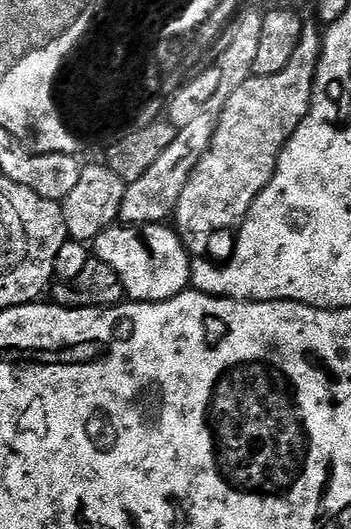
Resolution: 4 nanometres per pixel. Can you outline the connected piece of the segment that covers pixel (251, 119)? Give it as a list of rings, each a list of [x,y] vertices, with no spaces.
[[[308,21],[304,24],[304,32],[298,41],[298,49],[294,49],[294,57],[290,57],[290,65],[286,65],[286,69],[282,69],[282,73],[274,73],[273,75],[253,75],[242,85],[238,85],[238,89],[234,89],[234,93],[230,93],[230,97],[226,101],[226,105],[220,111],[220,119],[216,123],[216,132],[212,138],[212,144],[208,146],[208,152],[204,154],[198,161],[198,165],[190,173],[190,177],[186,181],[186,185],[182,189],[182,197],[178,197],[178,205],[174,212],[174,230],[176,235],[182,241],[182,245],[187,249],[189,256],[192,257],[208,257],[211,256],[212,246],[216,243],[216,238],[223,231],[239,228],[245,217],[248,216],[248,211],[254,205],[254,201],[262,193],[262,189],[272,179],[272,174],[276,172],[276,163],[280,159],[280,154],[285,145],[290,141],[290,137],[298,129],[298,125],[306,117],[306,113],[312,104],[312,86],[316,80],[316,67],[320,64],[320,49],[322,46],[322,35],[318,30],[317,24]]]

